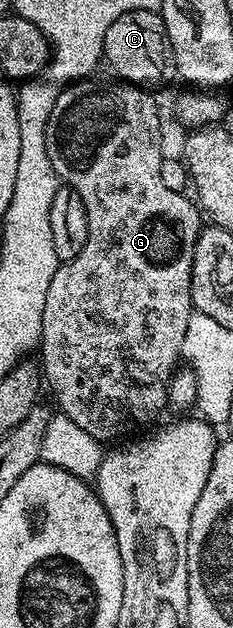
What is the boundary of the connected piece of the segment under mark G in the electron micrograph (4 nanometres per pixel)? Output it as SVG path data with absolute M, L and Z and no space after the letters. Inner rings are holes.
M82 80L74 82L58 93L55 104L51 108L51 116L47 124L47 156L51 156L51 168L55 168L58 179L71 187L83 200L83 208L89 221L87 244L79 256L69 262L58 265L55 276L51 280L51 288L47 288L47 304L43 308L43 324L41 325L40 369L44 381L53 389L53 398L57 401L57 410L74 421L84 432L96 438L101 444L108 438L117 438L136 426L145 426L169 401L169 381L178 369L185 349L187 336L187 320L193 313L191 300L191 268L197 237L203 229L203 214L195 205L192 197L171 192L163 184L163 175L159 172L163 151L161 151L161 114L157 111L157 102L148 89L133 86L129 82L93 82Z

